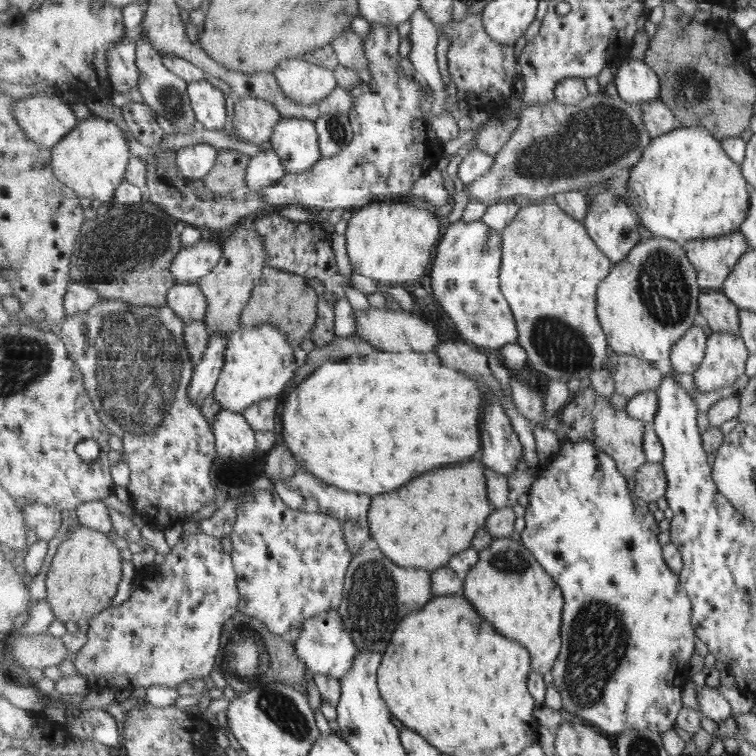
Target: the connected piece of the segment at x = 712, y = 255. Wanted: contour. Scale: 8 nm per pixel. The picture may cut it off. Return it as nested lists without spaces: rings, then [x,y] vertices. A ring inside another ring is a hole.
[[[743,232],[717,238],[688,240],[683,248],[696,267],[702,293],[721,292],[741,256],[749,251]]]

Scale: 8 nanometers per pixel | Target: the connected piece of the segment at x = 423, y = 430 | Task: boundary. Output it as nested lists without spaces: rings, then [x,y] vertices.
[[[377,351],[369,354],[366,358],[356,356],[352,360],[339,363],[325,363],[321,368],[311,373],[304,382],[301,382],[297,388],[292,389],[287,396],[287,400],[282,407],[282,434],[285,444],[295,455],[297,467],[303,468],[315,475],[315,477],[325,481],[325,483],[340,488],[341,490],[369,495],[385,494],[393,492],[413,478],[429,472],[429,470],[439,470],[445,464],[459,464],[459,462],[469,462],[477,456],[480,456],[479,450],[483,448],[481,442],[481,422],[485,414],[485,404],[487,404],[487,395],[481,389],[481,382],[473,380],[465,374],[461,374],[455,368],[443,366],[443,360],[435,352],[399,352],[385,353]]]

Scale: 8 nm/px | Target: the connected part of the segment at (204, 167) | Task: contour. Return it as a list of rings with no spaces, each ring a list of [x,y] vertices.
[[[207,143],[182,147],[177,151],[177,166],[181,175],[189,179],[207,176],[215,166],[217,151]]]

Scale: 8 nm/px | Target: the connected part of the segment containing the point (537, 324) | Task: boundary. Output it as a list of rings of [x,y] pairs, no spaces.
[[[542,202],[533,203],[519,209],[517,216],[508,228],[502,233],[504,242],[503,261],[501,267],[500,286],[505,290],[505,296],[509,304],[513,306],[513,314],[517,318],[517,330],[519,330],[519,345],[528,353],[528,363],[531,368],[541,371],[552,379],[573,380],[573,378],[583,378],[591,376],[593,371],[605,368],[607,357],[608,338],[605,330],[601,327],[600,319],[597,315],[598,290],[601,282],[604,282],[609,273],[612,272],[613,264],[611,259],[589,235],[589,231],[580,219],[573,218],[567,211],[563,210],[557,203],[543,204]]]

